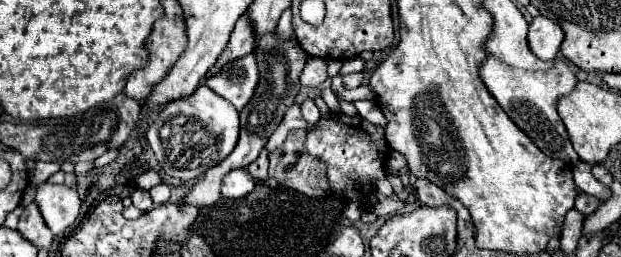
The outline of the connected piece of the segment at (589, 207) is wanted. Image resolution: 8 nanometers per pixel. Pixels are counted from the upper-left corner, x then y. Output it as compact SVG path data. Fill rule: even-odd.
M581 193L577 199L575 199L575 209L583 215L583 217L589 217L591 213L595 213L599 207L601 207L601 199L597 197L591 197L587 193Z

